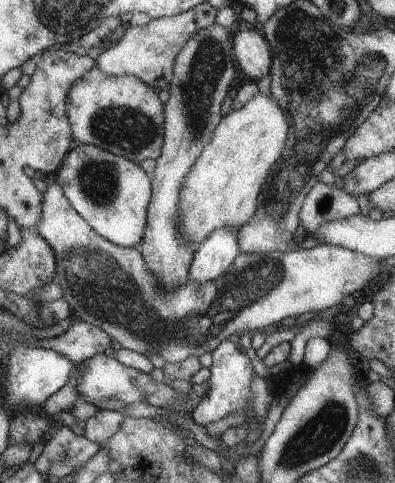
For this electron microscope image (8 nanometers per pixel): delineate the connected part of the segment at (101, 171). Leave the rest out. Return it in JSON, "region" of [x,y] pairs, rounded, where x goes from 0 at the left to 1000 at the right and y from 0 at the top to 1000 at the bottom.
{"region":[[[190,296],[152,337],[142,379],[157,389],[177,427],[253,491],[304,511],[349,511],[357,503],[385,381],[349,337],[243,302]]]}

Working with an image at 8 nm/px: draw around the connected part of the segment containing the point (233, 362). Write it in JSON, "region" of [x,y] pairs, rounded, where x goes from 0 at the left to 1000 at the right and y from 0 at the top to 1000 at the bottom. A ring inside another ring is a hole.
{"region":[[[592,700],[557,708],[557,714],[537,725],[534,774],[524,789],[532,795],[532,807],[524,826],[511,828],[486,853],[491,876],[522,882],[557,872],[582,857],[618,855],[618,836],[638,830],[641,816],[633,810],[633,795],[648,774],[635,745],[613,716]]]}

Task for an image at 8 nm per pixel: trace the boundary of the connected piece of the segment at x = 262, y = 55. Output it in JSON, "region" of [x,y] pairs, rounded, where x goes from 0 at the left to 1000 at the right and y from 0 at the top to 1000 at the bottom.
{"region":[[[608,62],[587,85],[595,126],[630,164],[658,166],[684,153],[689,108],[681,89],[646,62]]]}

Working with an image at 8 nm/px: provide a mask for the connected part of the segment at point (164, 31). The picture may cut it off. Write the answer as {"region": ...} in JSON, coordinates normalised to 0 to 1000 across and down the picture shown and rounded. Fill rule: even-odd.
{"region":[[[524,2],[496,8],[473,25],[435,35],[385,39],[370,54],[322,52],[322,62],[294,95],[261,104],[241,126],[241,135],[273,157],[332,155],[395,186],[425,184],[441,153],[441,133],[451,108],[471,87],[511,58],[542,50],[554,21]]]}

